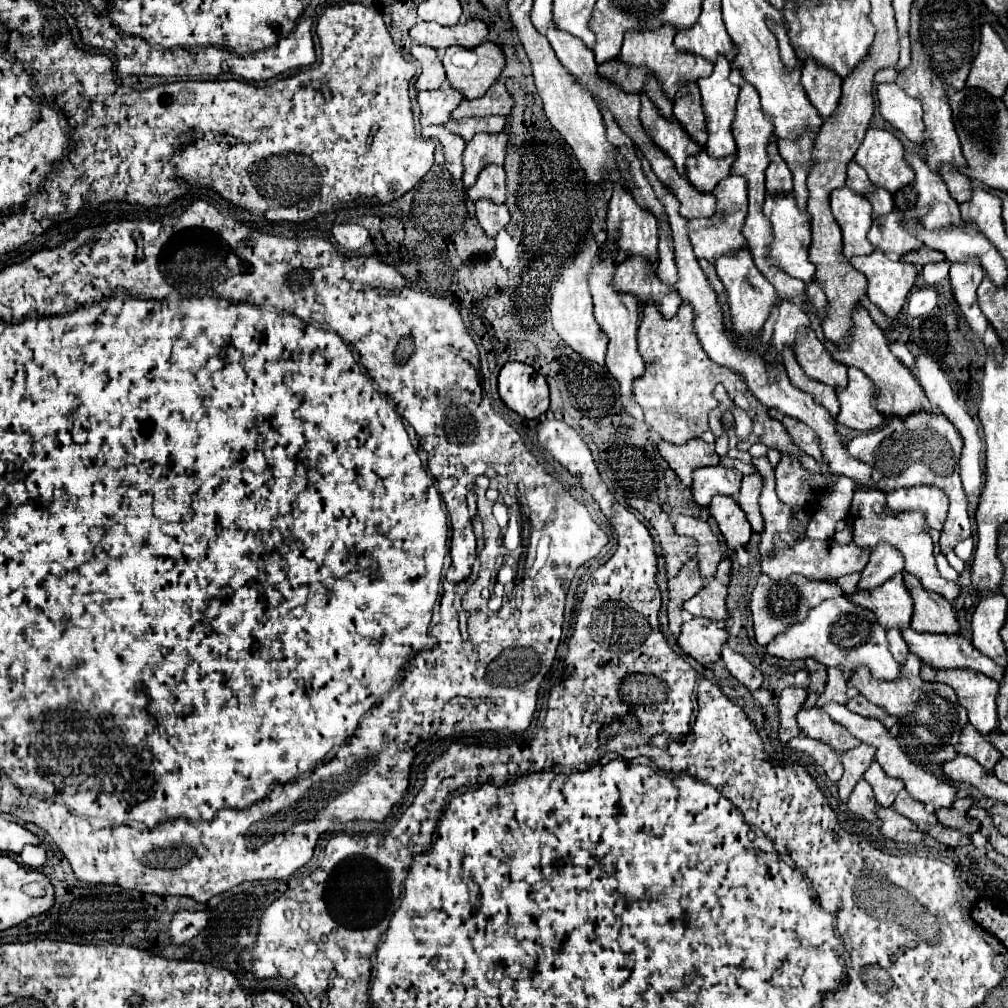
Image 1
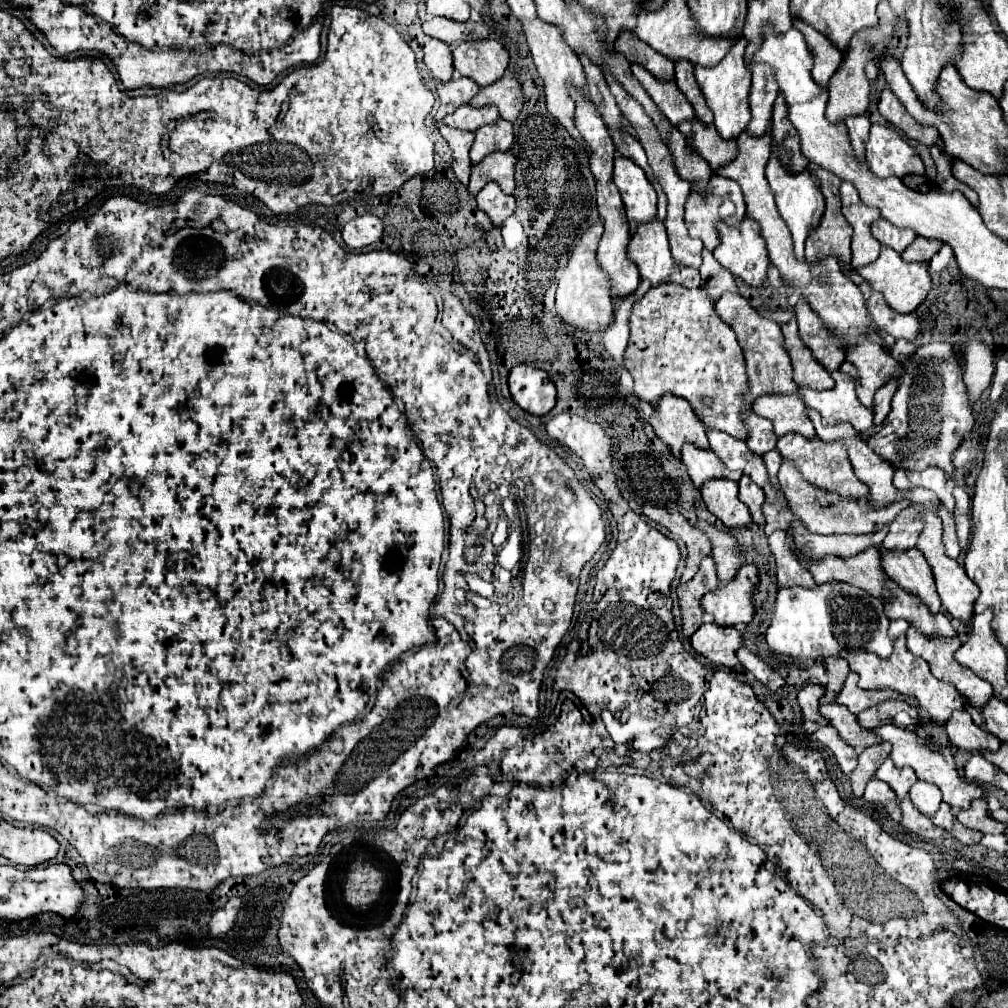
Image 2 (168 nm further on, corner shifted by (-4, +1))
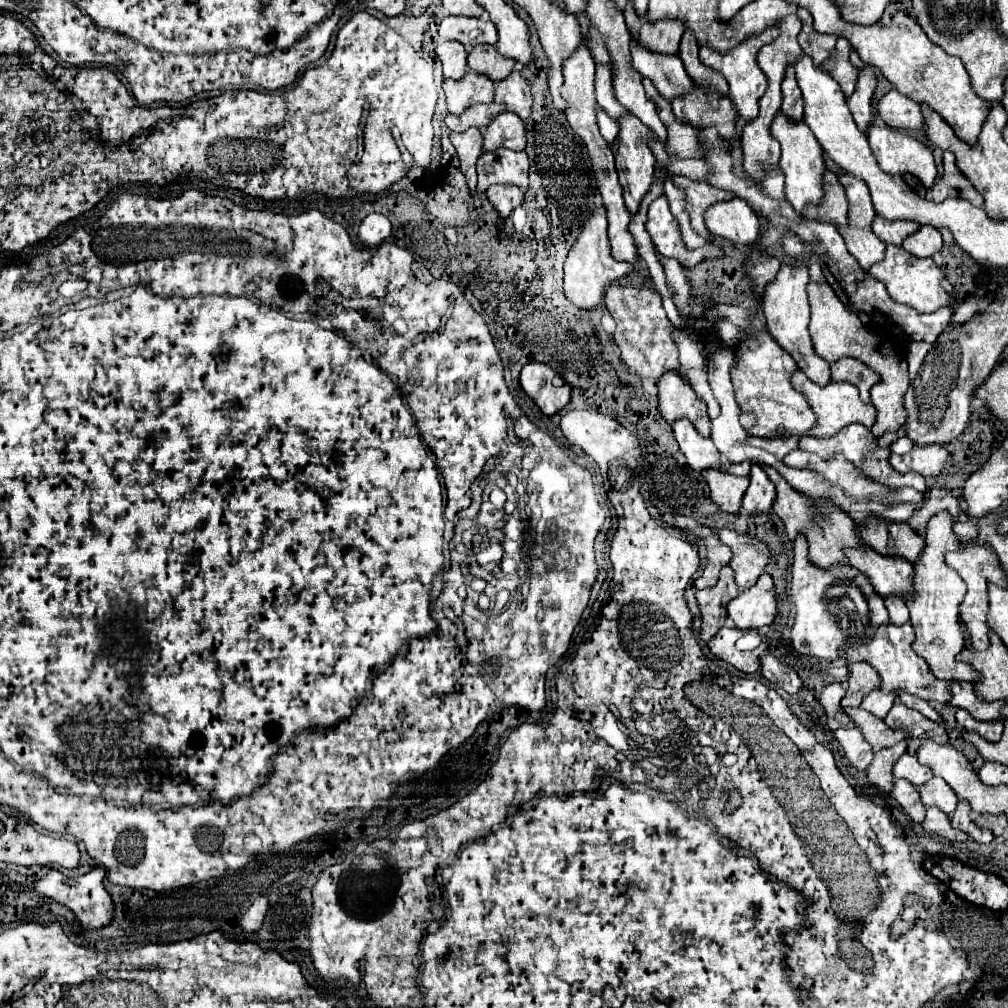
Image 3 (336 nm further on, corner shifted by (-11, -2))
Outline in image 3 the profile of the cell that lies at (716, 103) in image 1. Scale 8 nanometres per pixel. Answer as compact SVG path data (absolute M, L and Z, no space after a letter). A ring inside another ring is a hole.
M773 25L773 27L767 27L767 31L761 31L761 33L757 33L757 35L749 35L745 41L741 41L737 47L733 47L733 49L727 51L727 53L721 53L721 51L709 47L709 45L705 45L705 47L699 49L701 61L703 61L705 65L709 65L709 67L721 71L721 73L725 75L725 79L727 79L727 83L729 83L729 97L731 97L733 105L739 109L739 115L741 115L745 121L751 121L751 119L757 117L757 113L759 113L759 103L757 103L757 101L759 101L759 97L761 97L761 95L765 93L765 89L767 89L767 77L763 75L763 71L761 71L759 65L757 65L757 51L759 51L763 45L771 43L777 35L779 35L779 27Z

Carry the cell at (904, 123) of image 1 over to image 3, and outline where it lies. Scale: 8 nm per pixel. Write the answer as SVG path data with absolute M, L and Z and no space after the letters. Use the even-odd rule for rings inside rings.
M891 89L877 103L877 115L887 127L893 129L923 129L923 115L919 103Z

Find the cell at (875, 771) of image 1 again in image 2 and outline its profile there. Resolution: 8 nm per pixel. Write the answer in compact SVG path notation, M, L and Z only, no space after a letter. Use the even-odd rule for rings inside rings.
M886 758L884 764L876 770L876 778L882 780L882 782L886 782L886 784L896 792L896 796L898 796L900 800L908 794L908 790L910 790L910 788L916 784L916 780L918 780L916 774L914 774L910 768L896 768L890 758Z

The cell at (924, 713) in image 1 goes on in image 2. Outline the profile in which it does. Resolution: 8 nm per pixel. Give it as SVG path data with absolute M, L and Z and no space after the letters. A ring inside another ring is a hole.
M900 636L894 642L894 652L892 652L890 658L878 658L876 654L868 654L868 652L848 652L848 654L844 654L844 658L850 664L850 670L860 674L860 682L858 682L860 688L864 688L864 690L890 688L890 690L900 692L904 696L916 698L918 708L930 718L932 724L936 724L940 728L946 726L946 722L948 722L948 718L952 716L954 710L964 710L964 700L956 692L956 688L952 684L944 684L938 678L934 678L934 674L930 674L928 662L914 656L906 648L906 636Z

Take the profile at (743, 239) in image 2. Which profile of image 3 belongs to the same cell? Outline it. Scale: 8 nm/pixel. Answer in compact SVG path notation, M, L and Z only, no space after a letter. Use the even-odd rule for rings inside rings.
M733 197L731 201L711 205L703 217L711 235L723 237L735 247L759 243L761 223L745 199Z

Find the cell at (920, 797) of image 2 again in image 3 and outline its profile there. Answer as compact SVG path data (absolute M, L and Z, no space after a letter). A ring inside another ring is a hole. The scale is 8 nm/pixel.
M933 777L925 785L921 785L919 793L927 807L935 805L935 807L943 809L947 815L951 815L955 811L955 807L959 805L959 797L955 797L955 791L939 777Z

